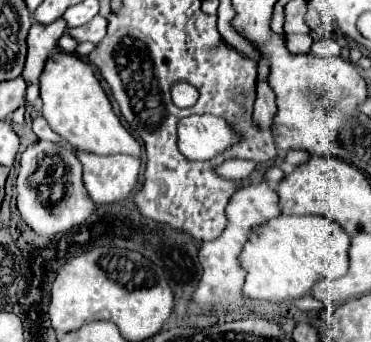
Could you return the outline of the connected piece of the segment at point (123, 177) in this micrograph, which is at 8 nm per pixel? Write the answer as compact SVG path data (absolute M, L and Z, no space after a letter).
M77 153L79 161L83 163L83 183L95 203L119 203L131 195L137 185L141 161L129 155L109 155L99 157L93 153Z

